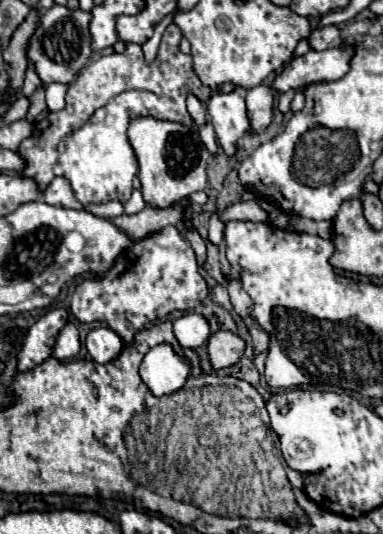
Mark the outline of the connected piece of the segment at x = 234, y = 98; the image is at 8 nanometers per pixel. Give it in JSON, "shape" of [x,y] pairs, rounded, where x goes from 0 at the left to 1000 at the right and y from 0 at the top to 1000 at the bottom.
{"shape":[[[616,163],[601,174],[559,174],[538,193],[548,230],[564,245],[569,272],[590,283],[590,290],[616,287],[621,260],[653,238],[642,223],[637,185],[642,185],[642,167]]]}

